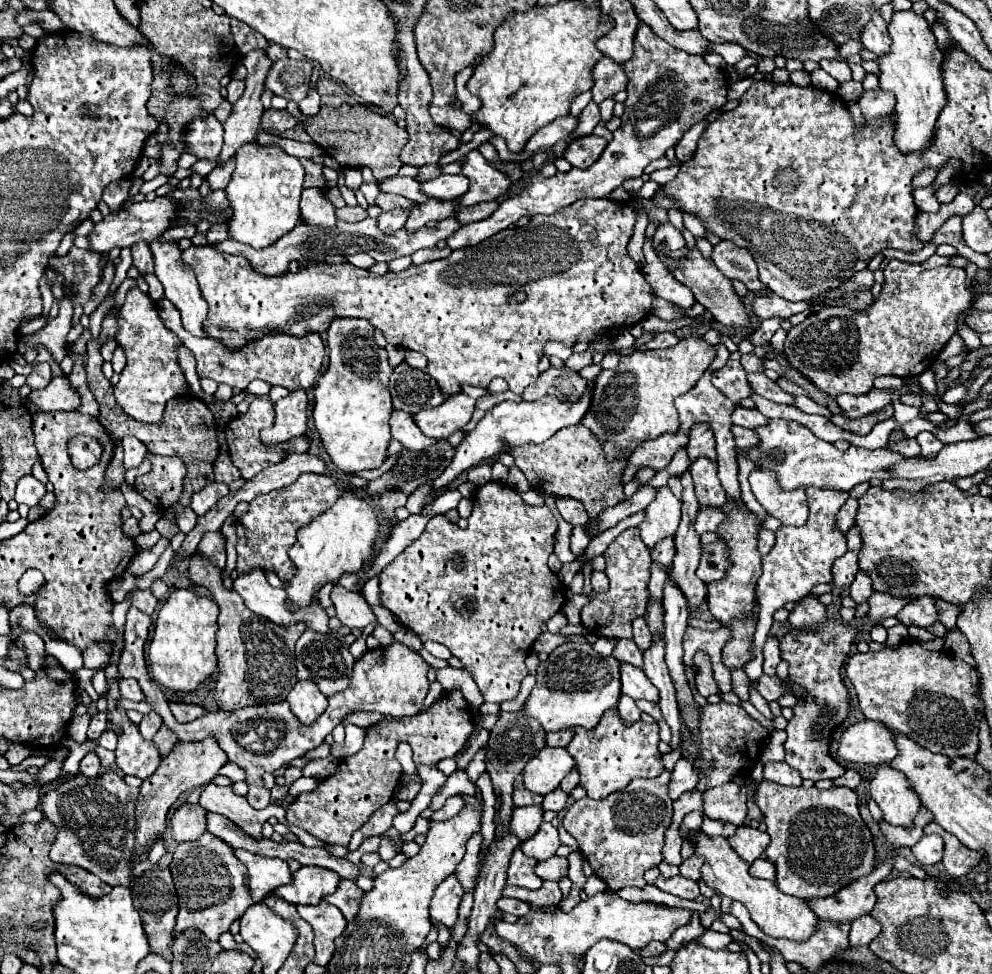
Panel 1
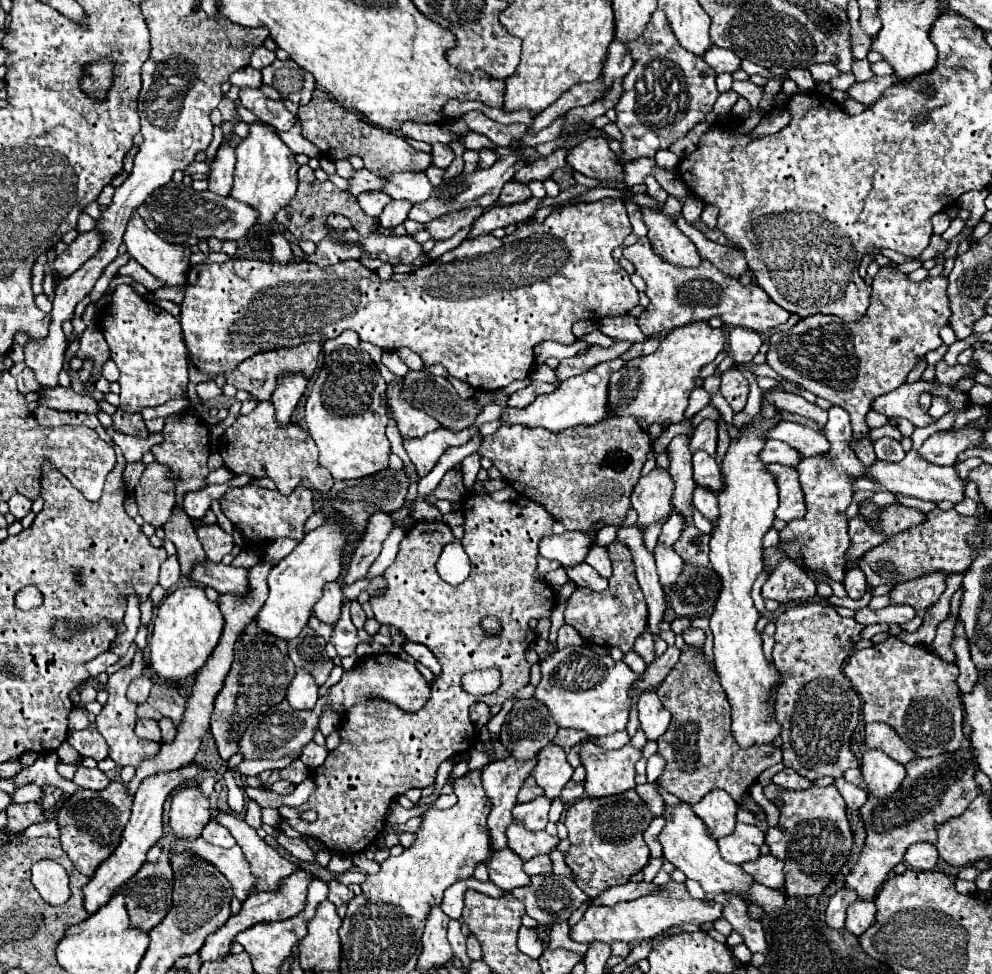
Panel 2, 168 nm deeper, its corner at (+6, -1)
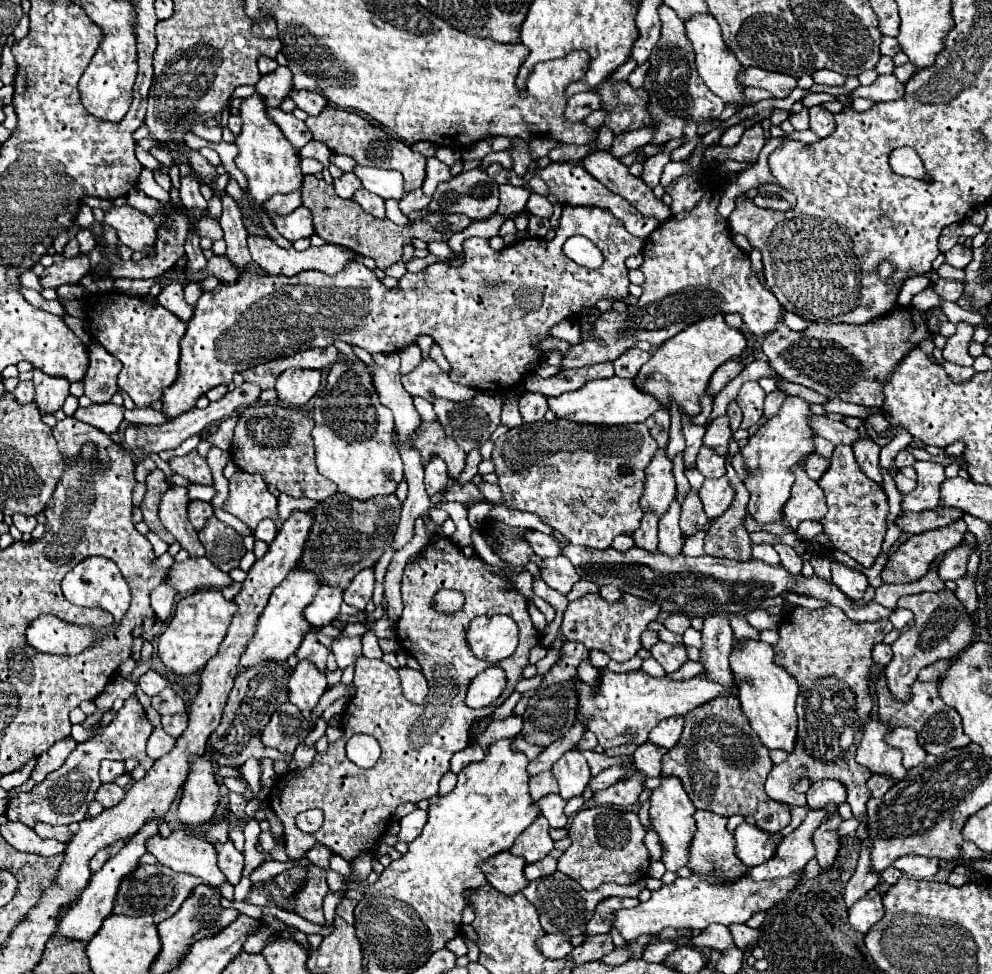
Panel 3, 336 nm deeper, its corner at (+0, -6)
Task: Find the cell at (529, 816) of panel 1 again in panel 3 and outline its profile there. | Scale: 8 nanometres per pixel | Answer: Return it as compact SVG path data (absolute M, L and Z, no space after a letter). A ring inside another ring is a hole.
M553 793L553 795L547 795L547 797L539 799L535 805L539 807L541 815L549 821L549 825L551 825L553 829L561 829L561 827L565 827L565 825L567 825L567 817L563 815L565 801L563 801L557 793Z

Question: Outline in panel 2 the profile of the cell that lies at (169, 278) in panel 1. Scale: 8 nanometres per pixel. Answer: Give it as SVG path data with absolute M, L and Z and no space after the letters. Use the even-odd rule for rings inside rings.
M137 212L127 224L123 244L127 246L127 252L133 260L137 260L145 270L163 280L167 286L185 284L191 250L187 246L173 246L161 240L145 226Z

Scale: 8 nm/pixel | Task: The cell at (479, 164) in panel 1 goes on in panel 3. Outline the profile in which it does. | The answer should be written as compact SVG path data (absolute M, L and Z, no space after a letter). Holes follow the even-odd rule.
M533 193L525 205L525 209L531 213L531 215L537 215L537 217L551 217L553 213L553 205L547 201L547 197L539 195L539 193Z

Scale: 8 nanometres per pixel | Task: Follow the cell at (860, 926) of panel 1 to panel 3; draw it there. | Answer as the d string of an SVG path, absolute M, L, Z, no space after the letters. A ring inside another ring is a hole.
M871 889L869 895L863 897L863 901L855 903L849 909L849 923L853 925L853 929L867 933L879 919L883 917L883 903L881 903L881 895Z

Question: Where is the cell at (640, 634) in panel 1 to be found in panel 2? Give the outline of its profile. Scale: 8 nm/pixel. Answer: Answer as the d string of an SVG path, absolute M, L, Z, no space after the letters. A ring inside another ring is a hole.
M649 630L645 634L641 634L637 640L635 640L635 648L633 648L641 658L645 658L647 664L651 664L655 660L655 654L653 654L653 634L649 634Z

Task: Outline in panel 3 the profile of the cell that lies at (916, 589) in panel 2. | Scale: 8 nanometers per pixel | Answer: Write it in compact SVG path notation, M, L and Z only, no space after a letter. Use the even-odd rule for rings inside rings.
M961 547L961 549L949 551L945 561L939 563L939 579L945 583L945 581L957 581L957 579L965 577L967 563L969 563L969 553L973 549L975 547Z

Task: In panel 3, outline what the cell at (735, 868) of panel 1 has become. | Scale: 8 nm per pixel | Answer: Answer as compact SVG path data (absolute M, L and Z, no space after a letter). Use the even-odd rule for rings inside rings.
M663 777L661 787L657 787L651 795L651 817L653 817L653 829L659 833L663 845L661 861L667 867L667 871L677 871L679 867L685 867L689 863L691 839L695 837L695 829L697 829L693 813L695 813L695 805L691 803L679 779Z

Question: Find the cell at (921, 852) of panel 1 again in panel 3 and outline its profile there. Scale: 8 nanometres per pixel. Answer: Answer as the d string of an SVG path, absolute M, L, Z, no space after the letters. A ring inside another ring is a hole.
M905 855L903 859L897 859L893 865L913 879L931 879L939 869L939 859L923 855Z

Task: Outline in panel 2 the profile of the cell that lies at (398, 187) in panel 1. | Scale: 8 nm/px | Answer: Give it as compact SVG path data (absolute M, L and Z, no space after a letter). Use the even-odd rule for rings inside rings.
M367 168L357 170L347 182L349 182L349 194L353 194L353 196L359 196L361 192L367 192L367 190L381 190L381 186L383 186L381 178L375 176L373 172L369 172Z

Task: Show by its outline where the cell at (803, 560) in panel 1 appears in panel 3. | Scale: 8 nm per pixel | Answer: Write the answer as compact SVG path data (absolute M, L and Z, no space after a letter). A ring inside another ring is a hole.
M839 443L829 459L829 467L819 479L819 487L827 499L827 515L819 519L823 533L829 537L833 549L847 553L863 567L871 567L881 553L881 543L887 531L887 495L883 485L869 479L855 461L853 447Z

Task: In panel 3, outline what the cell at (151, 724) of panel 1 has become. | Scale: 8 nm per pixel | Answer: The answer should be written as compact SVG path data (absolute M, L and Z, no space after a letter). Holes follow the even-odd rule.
M153 729L147 741L147 755L151 759L159 759L167 751L171 751L173 745L175 745L175 739L171 735L167 735L163 729Z

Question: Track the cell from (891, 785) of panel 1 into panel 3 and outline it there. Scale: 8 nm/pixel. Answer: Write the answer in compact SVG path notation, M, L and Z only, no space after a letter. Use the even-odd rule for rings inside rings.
M877 715L869 717L855 761L865 765L871 773L885 775L893 783L899 783L907 775L907 771L901 765L901 751L883 741L883 735L887 733L887 729L889 725L879 723Z

